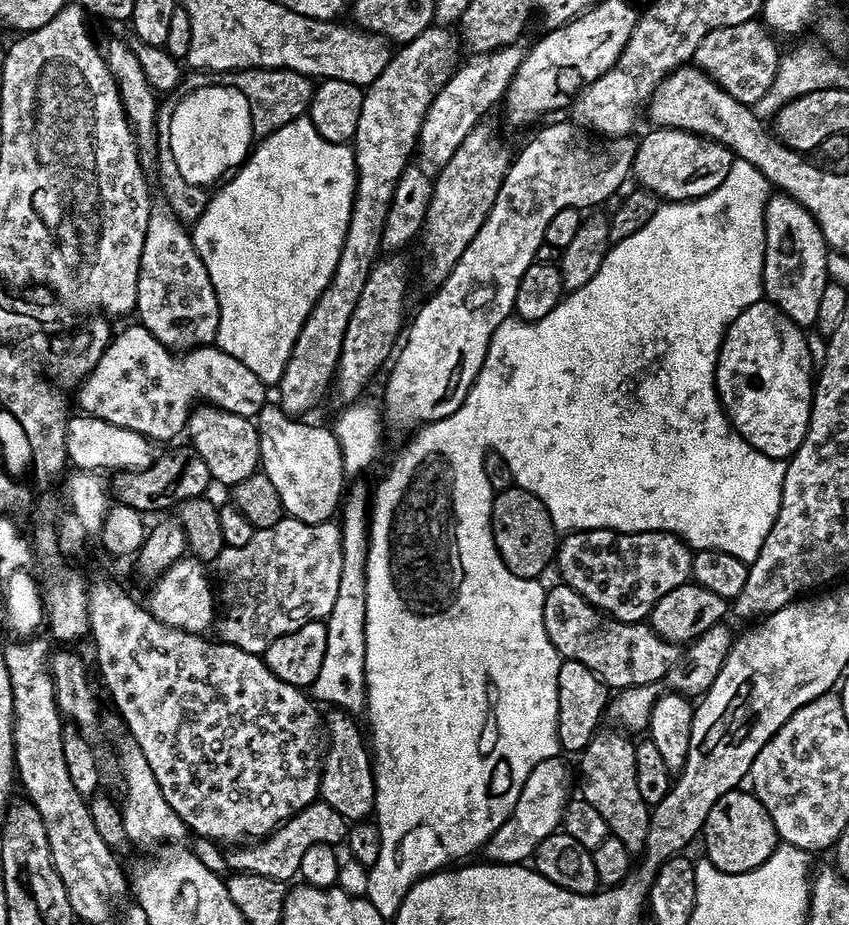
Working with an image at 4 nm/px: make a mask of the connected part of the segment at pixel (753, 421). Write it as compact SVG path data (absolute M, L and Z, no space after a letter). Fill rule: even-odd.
M766 298L754 302L726 330L716 363L716 393L728 422L750 446L777 462L787 461L802 446L812 413L814 391L814 358L807 348L806 332L789 316L782 314Z

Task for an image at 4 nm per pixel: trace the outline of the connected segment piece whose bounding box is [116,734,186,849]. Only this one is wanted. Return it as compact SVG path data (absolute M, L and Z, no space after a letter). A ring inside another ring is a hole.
M124 734L116 744L116 760L120 763L120 776L124 779L124 804L119 805L122 822L126 826L128 844L137 844L140 848L168 846L180 842L186 836L182 818L162 798L162 790L158 786L158 778L154 778L154 770L150 770L150 762L146 762L146 754L136 745L131 736ZM156 844L156 845L155 845Z

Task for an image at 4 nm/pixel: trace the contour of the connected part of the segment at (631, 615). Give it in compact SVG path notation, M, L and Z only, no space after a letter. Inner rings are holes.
M609 528L590 530L589 532L570 532L559 541L554 557L555 567L560 567L559 579L570 585L586 602L593 604L598 611L614 620L627 624L647 621L652 614L652 607L658 598L670 594L678 586L689 583L692 575L693 549L678 536L668 532L615 532Z

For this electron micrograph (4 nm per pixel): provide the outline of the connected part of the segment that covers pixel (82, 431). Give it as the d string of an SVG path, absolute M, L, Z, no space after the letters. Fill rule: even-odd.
M72 414L69 415L66 426L66 454L73 469L99 473L104 470L100 468L110 468L110 472L115 474L119 471L146 470L156 461L158 448L147 436L134 430L114 426L97 416Z

